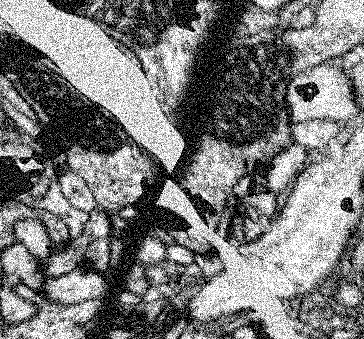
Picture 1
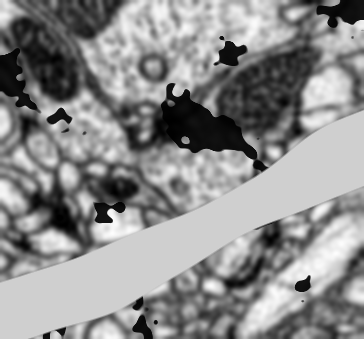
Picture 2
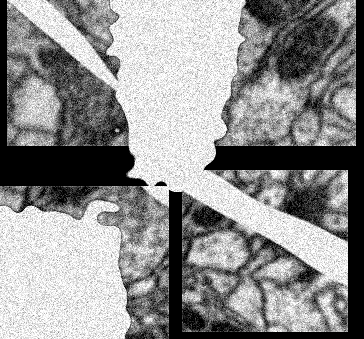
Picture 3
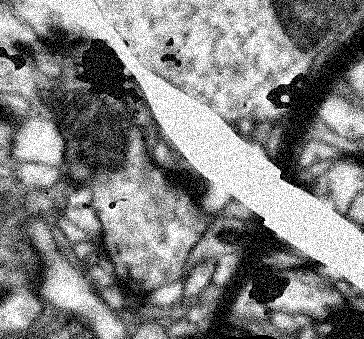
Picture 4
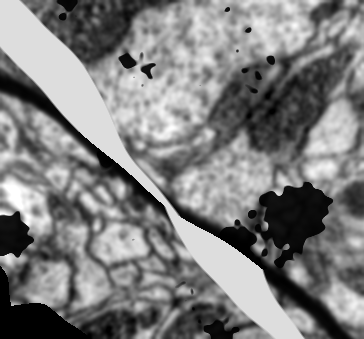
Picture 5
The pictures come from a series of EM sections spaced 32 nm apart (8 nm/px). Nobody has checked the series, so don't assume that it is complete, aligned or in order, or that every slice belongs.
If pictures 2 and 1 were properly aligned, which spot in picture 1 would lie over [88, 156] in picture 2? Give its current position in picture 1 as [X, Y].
[123, 203]

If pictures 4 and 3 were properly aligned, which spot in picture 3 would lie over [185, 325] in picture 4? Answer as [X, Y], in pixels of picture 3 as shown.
[160, 316]

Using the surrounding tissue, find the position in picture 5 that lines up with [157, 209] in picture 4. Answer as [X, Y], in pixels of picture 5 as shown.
[212, 179]

